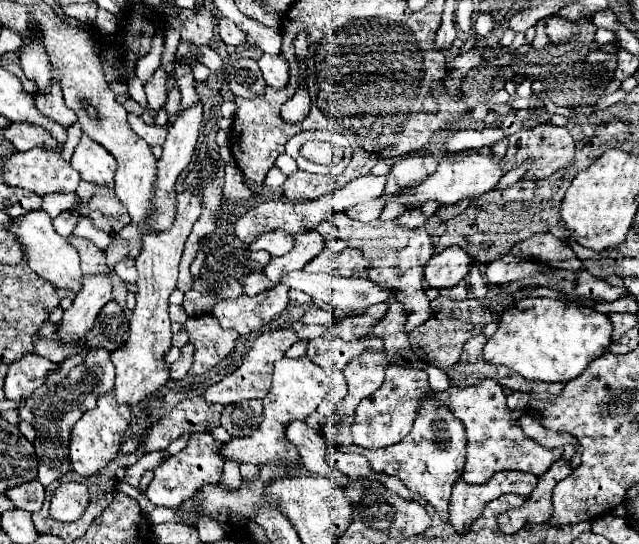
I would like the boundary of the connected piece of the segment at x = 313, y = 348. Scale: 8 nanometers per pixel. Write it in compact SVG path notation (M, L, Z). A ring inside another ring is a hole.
M320 336L314 340L308 340L308 350L306 356L324 369L326 376L330 378L330 390L332 386L336 386L336 374L340 371L343 374L343 369L358 354L366 352L366 350L374 350L380 352L384 350L384 344L380 338L370 338L370 340L354 340L354 342L344 342L342 338L334 338L334 336Z

